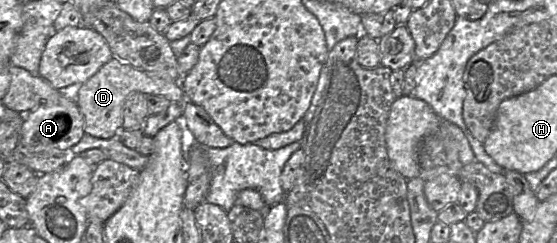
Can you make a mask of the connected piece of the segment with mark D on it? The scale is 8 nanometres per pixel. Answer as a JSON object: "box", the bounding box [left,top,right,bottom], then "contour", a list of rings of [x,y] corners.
{"box":[76,56,186,139],"contour":[[[113,56],[92,77],[81,84],[76,95],[76,103],[84,117],[84,132],[101,139],[116,137],[122,129],[125,100],[132,92],[160,95],[171,102],[184,102],[186,99],[181,81],[149,74]]]}

